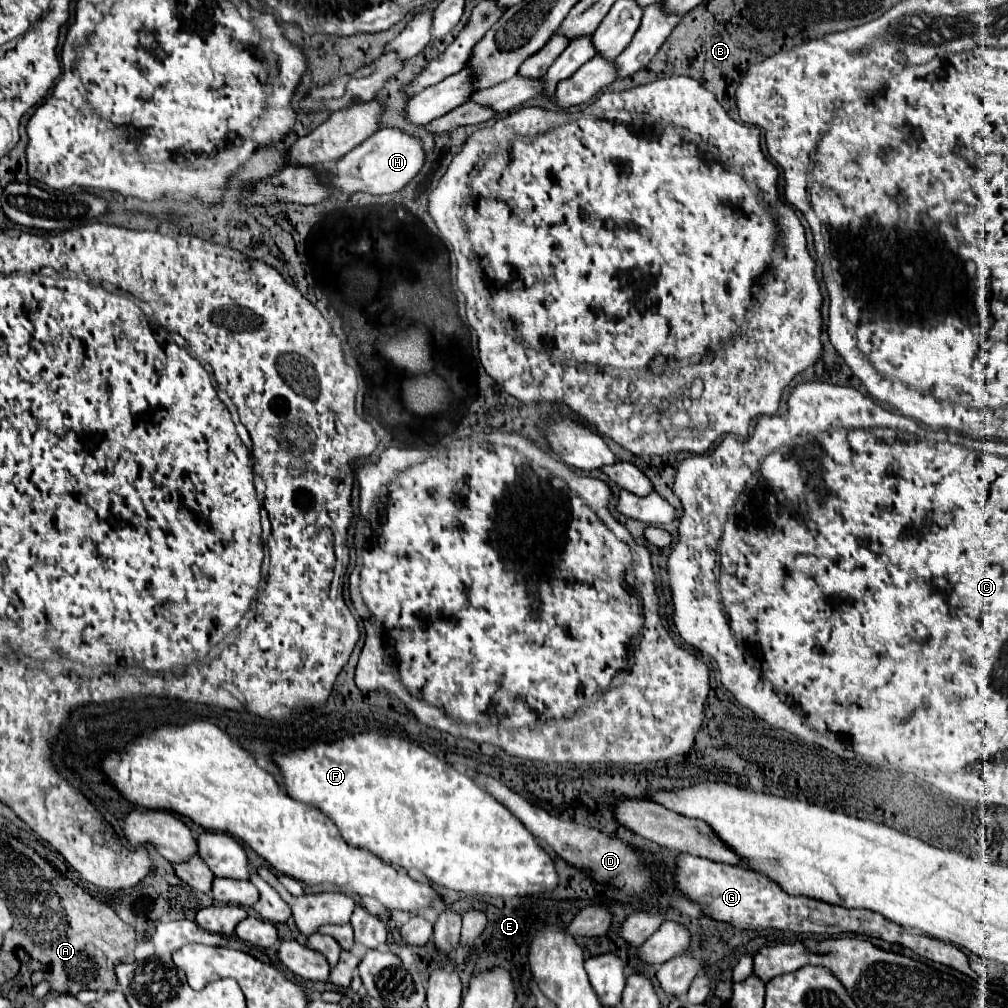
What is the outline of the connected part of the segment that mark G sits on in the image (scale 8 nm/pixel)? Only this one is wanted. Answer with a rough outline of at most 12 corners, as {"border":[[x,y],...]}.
{"border":[[676,854],[672,884],[738,930],[866,934],[968,974],[952,944]]}

